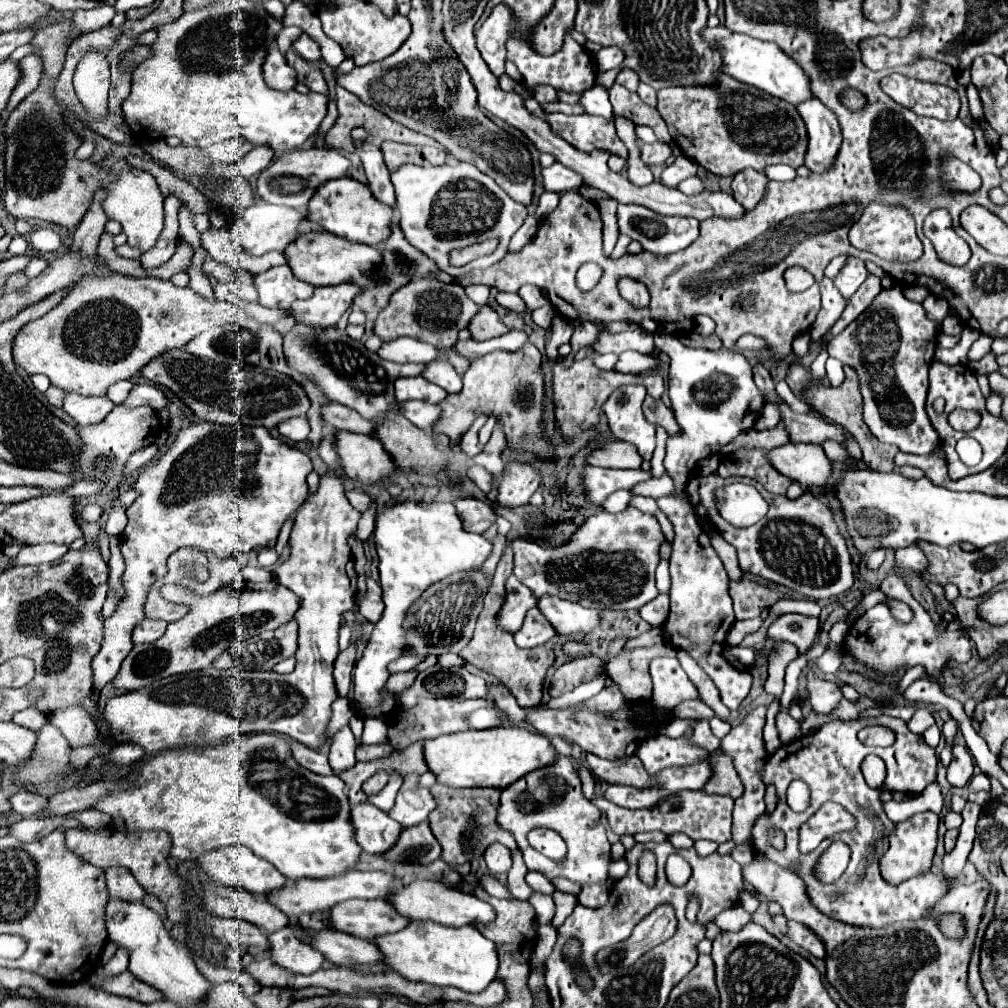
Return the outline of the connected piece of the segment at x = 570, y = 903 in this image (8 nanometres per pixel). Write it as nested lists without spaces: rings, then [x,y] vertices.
[[[556,890],[552,894],[552,898],[554,898],[554,904],[556,904],[556,912],[554,912],[554,918],[552,918],[552,926],[558,928],[566,920],[566,916],[572,914],[572,910],[576,906],[576,896],[574,894],[564,894],[564,892],[558,892]]]

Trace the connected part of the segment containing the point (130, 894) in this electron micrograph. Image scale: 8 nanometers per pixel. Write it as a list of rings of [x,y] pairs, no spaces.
[[[108,868],[106,870],[106,886],[112,898],[118,900],[128,900],[128,902],[136,902],[142,900],[144,896],[144,888],[136,882],[136,878],[132,876],[132,872],[128,872],[128,868]]]

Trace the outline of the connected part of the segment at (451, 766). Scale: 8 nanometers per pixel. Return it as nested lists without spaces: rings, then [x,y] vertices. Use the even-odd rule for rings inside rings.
[[[498,726],[486,730],[466,730],[456,734],[438,736],[432,740],[424,740],[424,760],[430,772],[436,776],[436,782],[448,784],[450,788],[506,788],[520,776],[528,774],[530,770],[542,768],[556,758],[556,750],[550,746],[548,738],[532,734],[522,728],[514,726]]]

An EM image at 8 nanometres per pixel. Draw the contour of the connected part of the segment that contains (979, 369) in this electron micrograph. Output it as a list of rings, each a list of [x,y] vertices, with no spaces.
[[[990,352],[982,360],[978,360],[978,362],[970,362],[970,368],[976,372],[976,376],[980,376],[980,374],[986,374],[988,376],[988,374],[992,374],[992,372],[998,370],[998,364],[994,360],[994,354]]]

